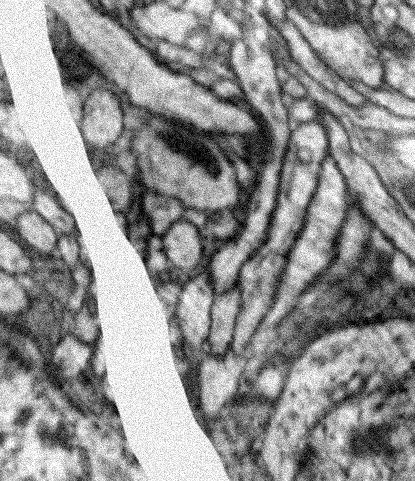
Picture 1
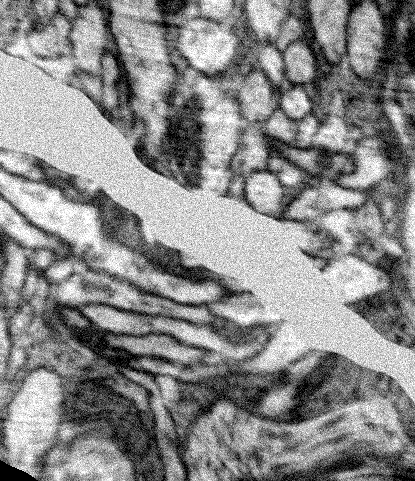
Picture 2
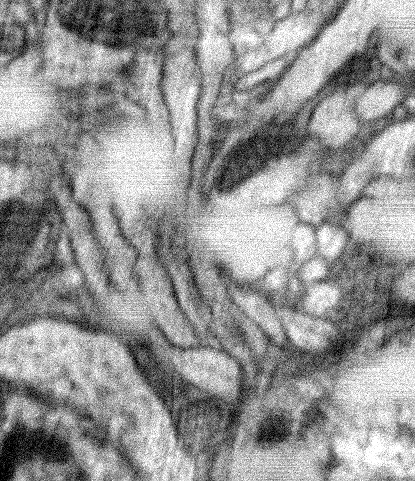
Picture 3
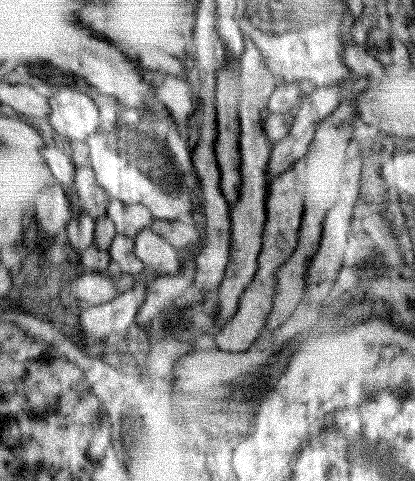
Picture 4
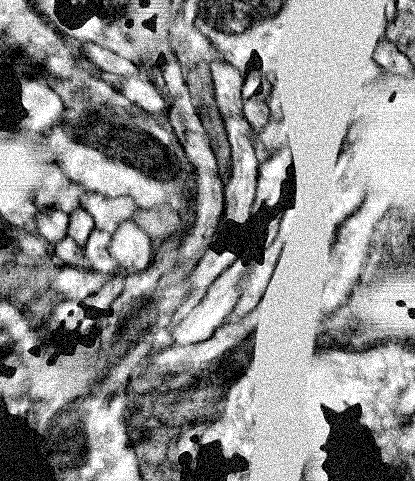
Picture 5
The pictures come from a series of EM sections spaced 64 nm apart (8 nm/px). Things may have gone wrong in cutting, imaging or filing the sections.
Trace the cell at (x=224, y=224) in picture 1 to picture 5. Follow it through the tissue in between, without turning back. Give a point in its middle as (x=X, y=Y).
(x=160, y=222)

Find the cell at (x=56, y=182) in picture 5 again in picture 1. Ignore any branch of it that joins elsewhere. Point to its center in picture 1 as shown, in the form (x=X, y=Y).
(x=109, y=183)

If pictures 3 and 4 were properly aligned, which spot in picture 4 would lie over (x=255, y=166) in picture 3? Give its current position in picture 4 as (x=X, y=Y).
(x=145, y=168)

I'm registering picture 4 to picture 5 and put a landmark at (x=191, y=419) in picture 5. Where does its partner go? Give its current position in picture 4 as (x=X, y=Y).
(x=226, y=432)

